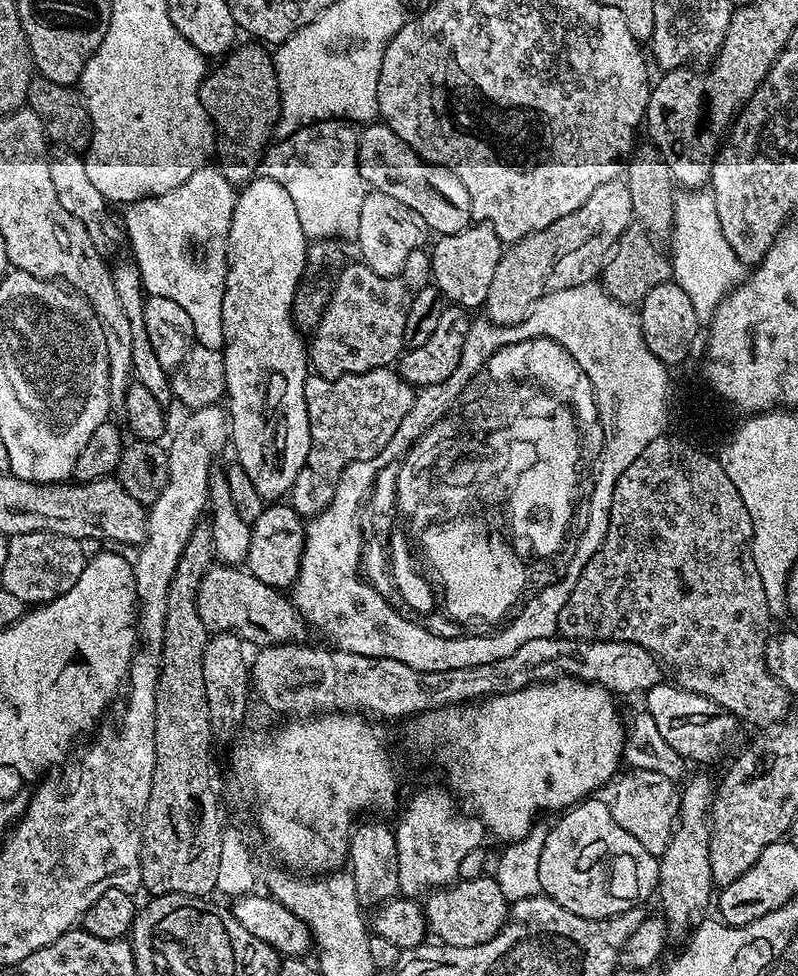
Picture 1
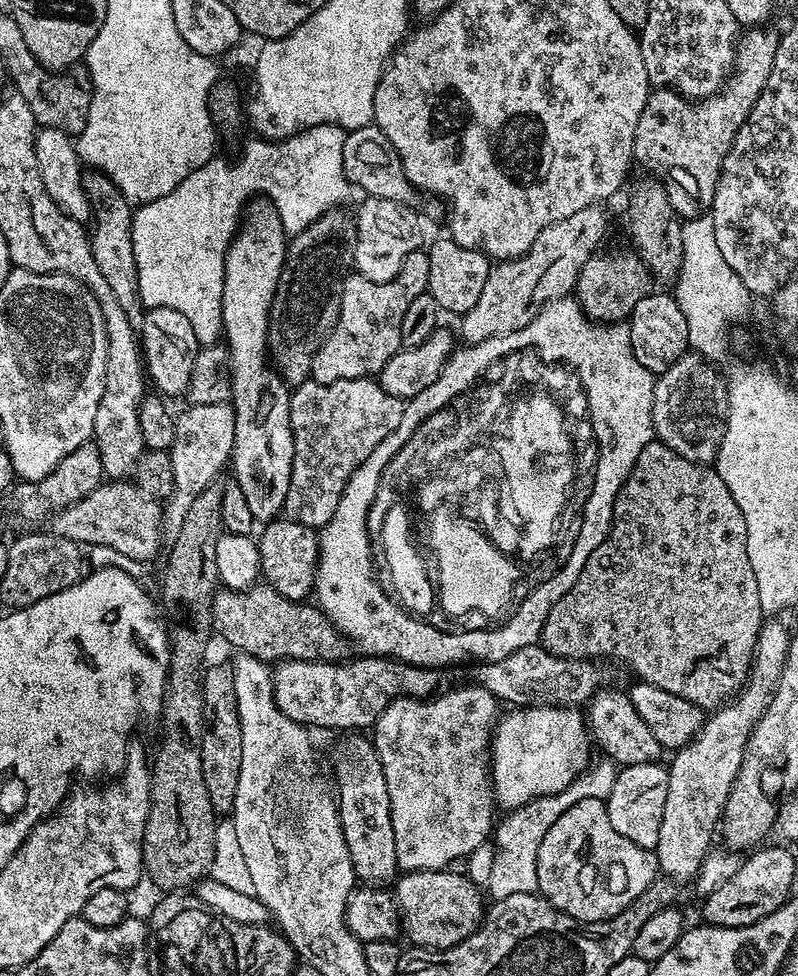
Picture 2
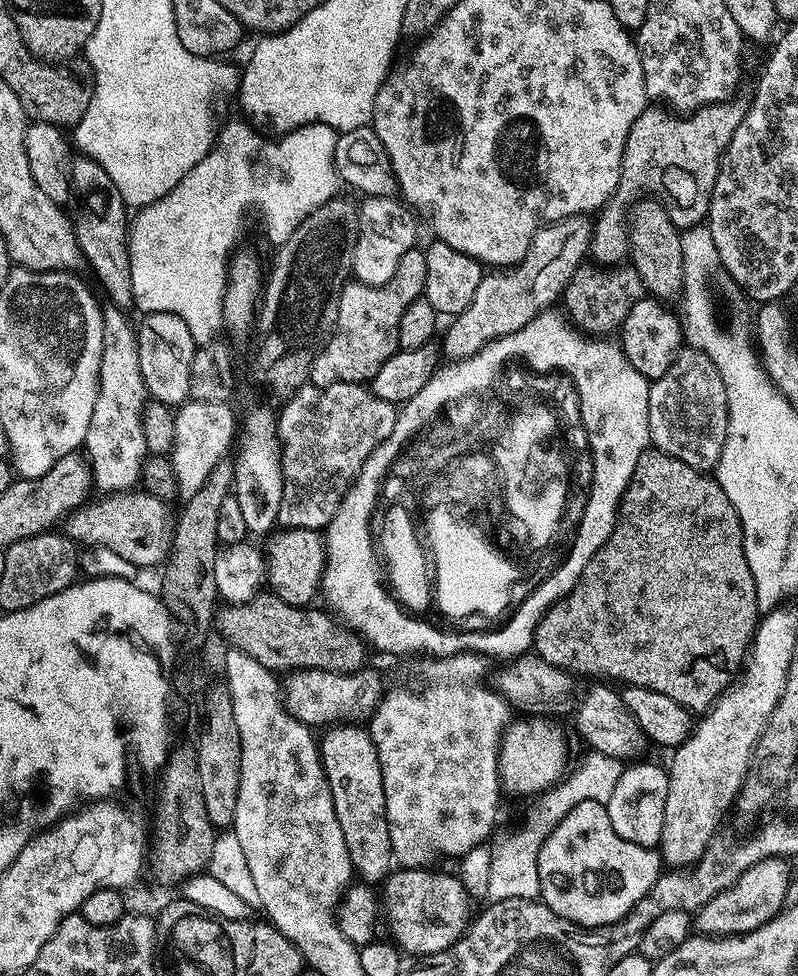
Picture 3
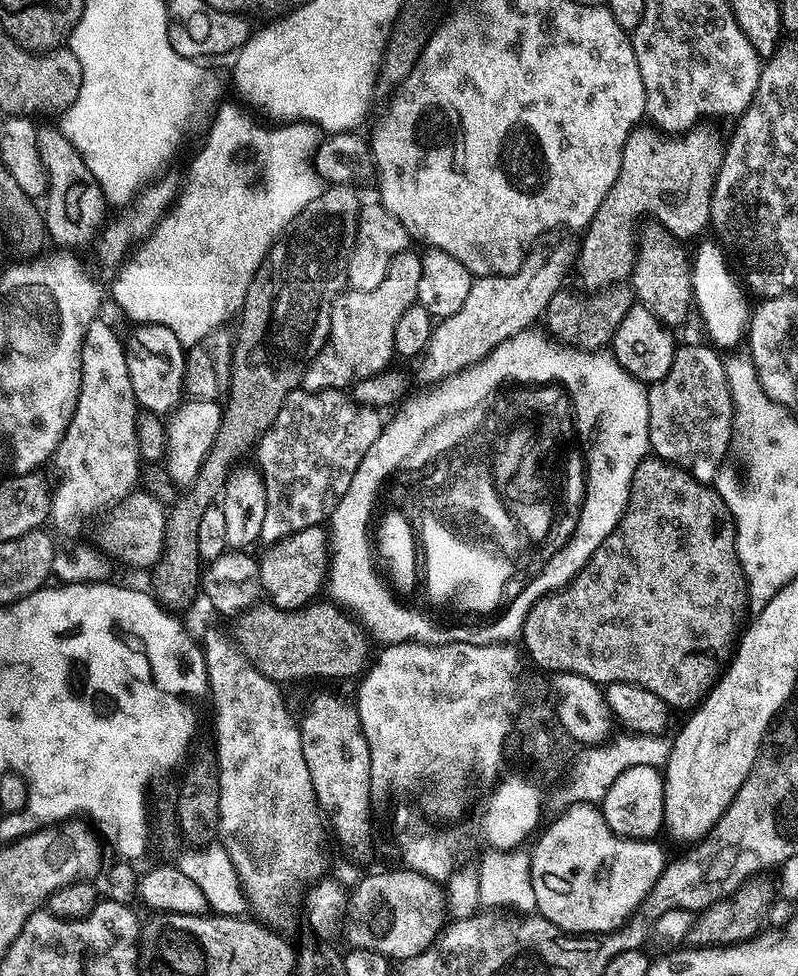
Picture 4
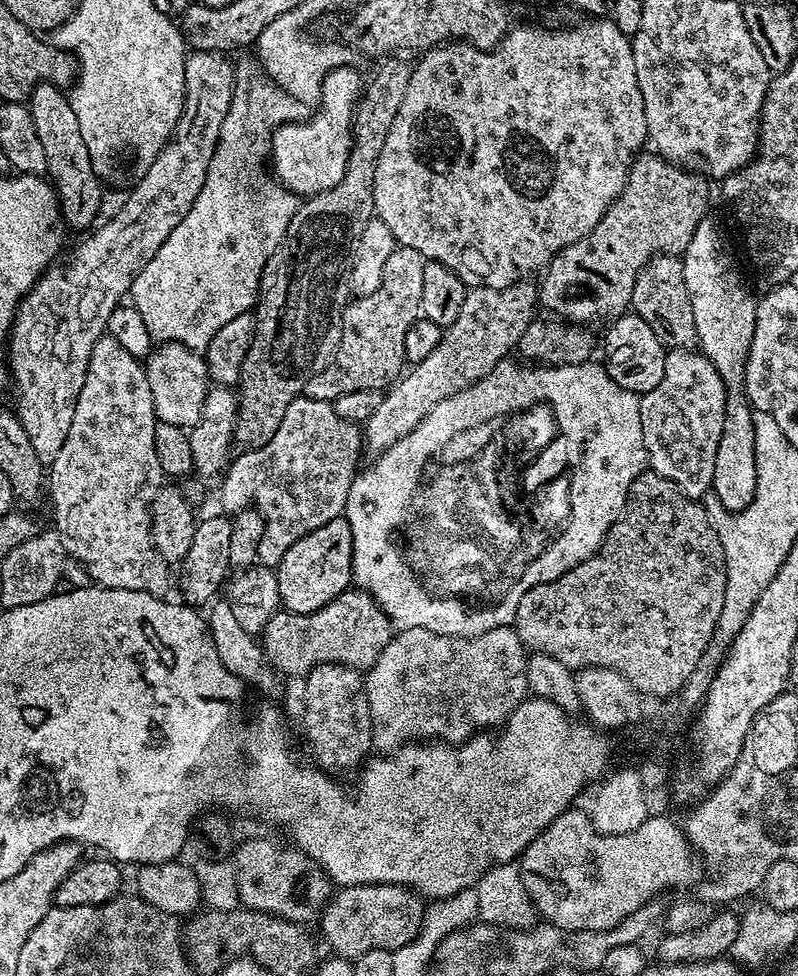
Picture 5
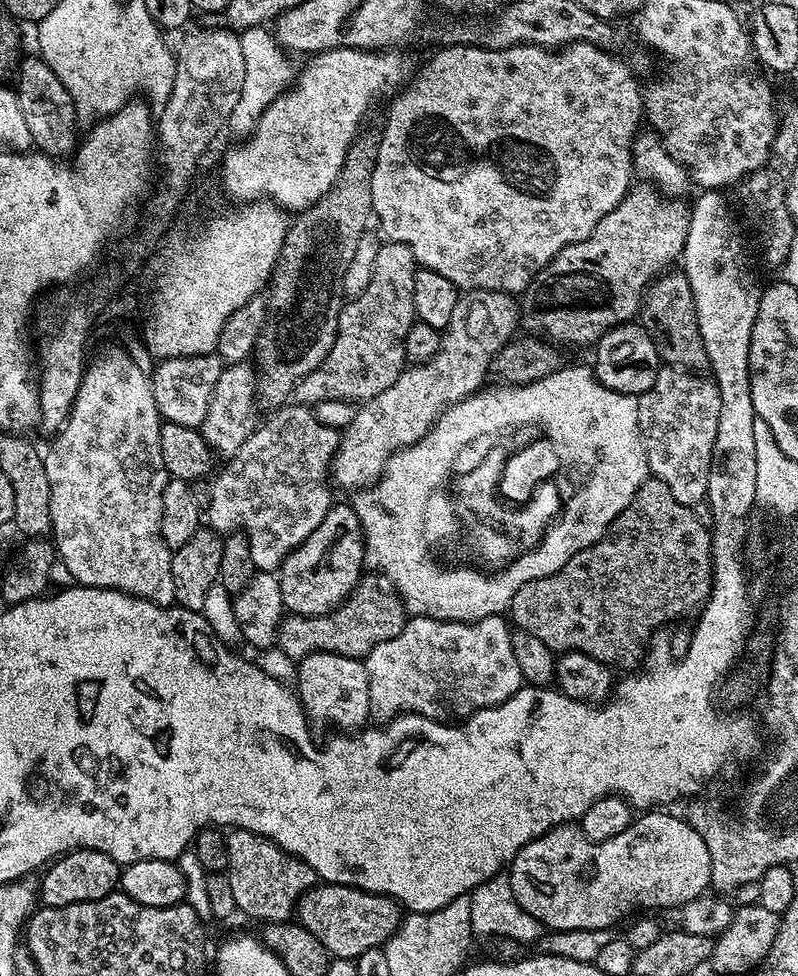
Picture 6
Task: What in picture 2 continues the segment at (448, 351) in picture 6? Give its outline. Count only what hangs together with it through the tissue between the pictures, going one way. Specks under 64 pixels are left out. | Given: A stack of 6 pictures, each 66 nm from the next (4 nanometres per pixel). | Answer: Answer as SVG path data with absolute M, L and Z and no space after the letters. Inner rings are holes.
M603 207L583 208L578 210L578 214L563 216L558 222L554 222L549 228L542 230L542 234L538 234L538 238L534 238L530 250L526 250L514 260L501 260L493 263L489 267L486 286L482 286L482 294L479 295L478 302L474 302L470 311L463 313L461 320L464 321L460 324L460 332L458 328L459 339L461 336L465 340L463 343L471 346L481 344L483 340L489 340L495 336L505 336L511 332L517 332L525 328L545 304L551 300L567 297L575 289L576 279L582 266L599 249L596 247L599 246L600 239L603 238L604 231L608 228L608 216L600 208Z

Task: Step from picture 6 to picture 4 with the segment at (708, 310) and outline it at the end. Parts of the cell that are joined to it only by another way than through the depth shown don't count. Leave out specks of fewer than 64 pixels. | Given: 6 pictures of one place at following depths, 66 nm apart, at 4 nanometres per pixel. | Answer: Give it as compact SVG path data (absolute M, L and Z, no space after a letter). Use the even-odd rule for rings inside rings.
M701 239L695 245L697 246L696 252L694 248L694 255L691 257L692 298L695 311L698 316L700 312L700 320L704 323L705 330L708 331L709 338L707 339L717 349L725 350L724 348L732 348L739 340L741 343L745 339L750 319L749 297L741 281L737 277L737 281L732 277L732 272L728 269L729 257L725 249L715 239L703 240Z

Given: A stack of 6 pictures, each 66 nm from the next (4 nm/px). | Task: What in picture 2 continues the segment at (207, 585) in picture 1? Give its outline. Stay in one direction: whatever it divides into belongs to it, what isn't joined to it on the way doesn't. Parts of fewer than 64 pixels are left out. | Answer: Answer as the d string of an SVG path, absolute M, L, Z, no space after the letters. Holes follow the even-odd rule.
M257 582L251 588L243 590L220 590L213 595L212 630L217 637L221 636L228 644L233 644L237 653L253 656L265 662L279 662L283 660L327 660L347 661L350 653L350 642L337 632L335 626L328 621L325 612L321 612L312 602L291 600L274 589L267 583Z

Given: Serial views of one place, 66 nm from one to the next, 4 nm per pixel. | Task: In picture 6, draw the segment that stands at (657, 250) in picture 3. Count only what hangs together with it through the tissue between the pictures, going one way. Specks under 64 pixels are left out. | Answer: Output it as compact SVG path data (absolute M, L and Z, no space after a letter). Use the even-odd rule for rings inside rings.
M665 271L649 284L648 291L644 293L642 324L651 333L657 352L665 365L685 370L708 368L708 355L702 342L702 330L698 326L694 294L683 271Z

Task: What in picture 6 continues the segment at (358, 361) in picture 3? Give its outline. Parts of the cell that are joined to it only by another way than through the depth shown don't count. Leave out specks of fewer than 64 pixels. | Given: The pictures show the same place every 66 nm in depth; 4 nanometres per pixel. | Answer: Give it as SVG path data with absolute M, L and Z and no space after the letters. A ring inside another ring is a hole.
M381 243L378 258L374 258L374 270L370 274L370 284L362 294L351 297L341 307L338 330L334 338L334 346L326 354L326 358L296 387L295 399L301 404L315 406L327 400L351 400L363 402L382 394L386 386L394 386L406 367L404 347L406 334L410 334L410 326L417 323L414 310L414 278L418 265L410 246L405 244Z

